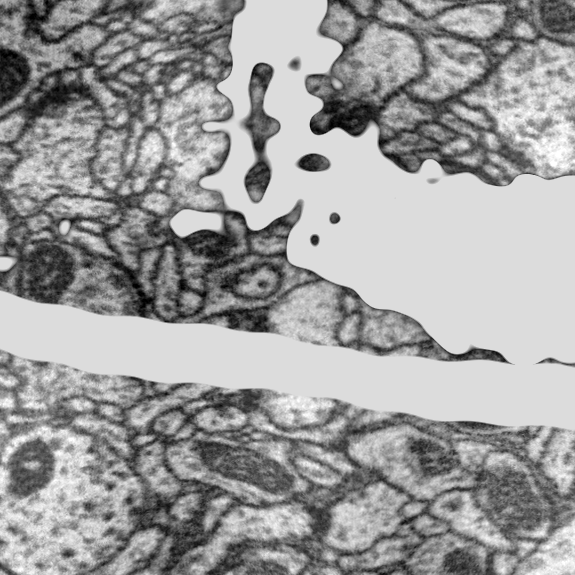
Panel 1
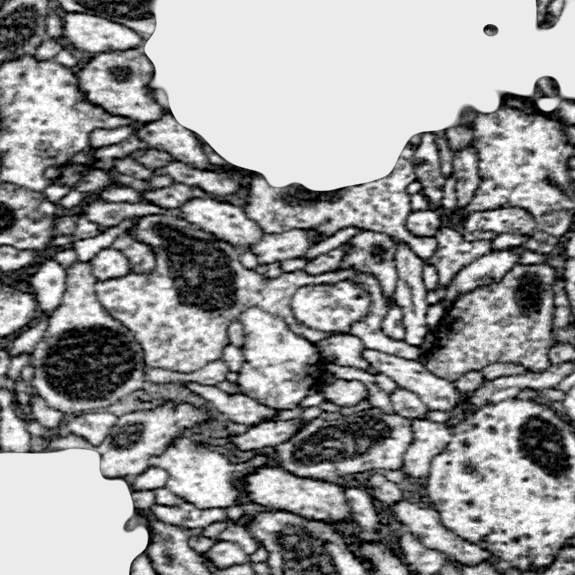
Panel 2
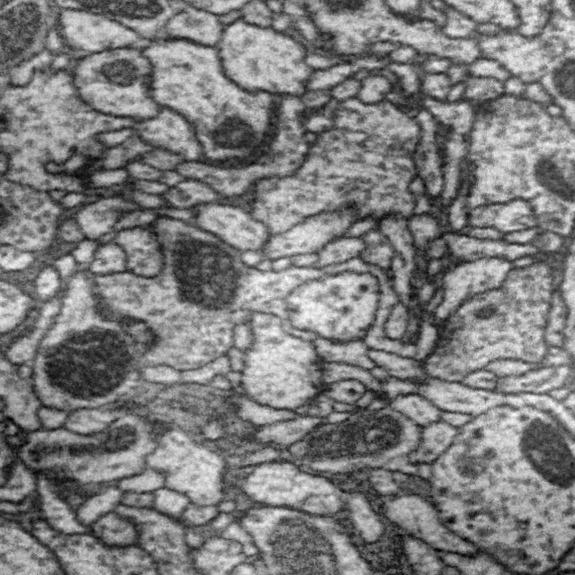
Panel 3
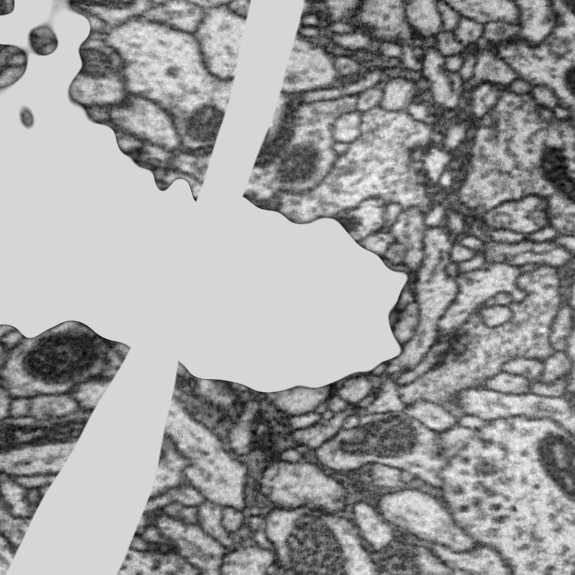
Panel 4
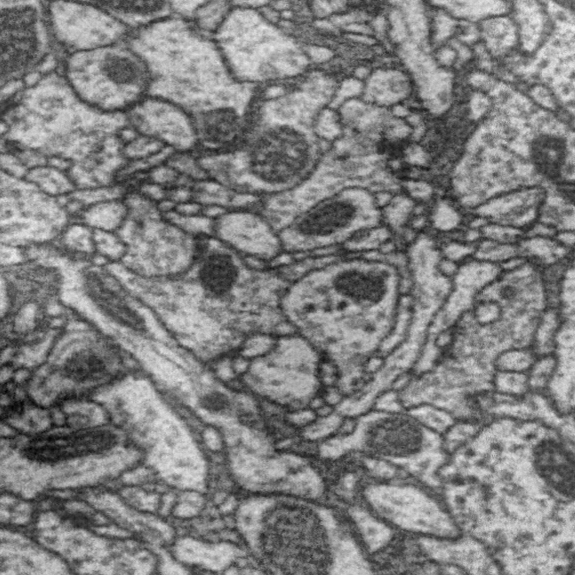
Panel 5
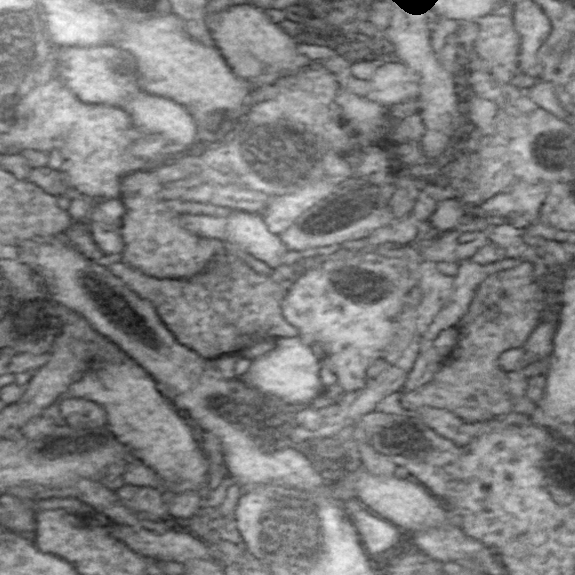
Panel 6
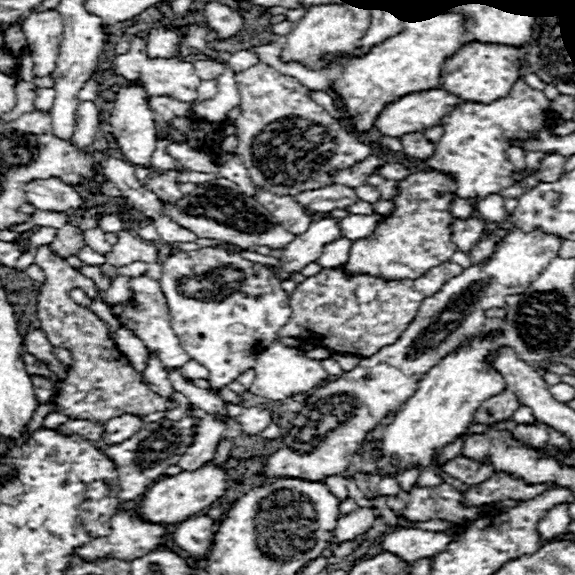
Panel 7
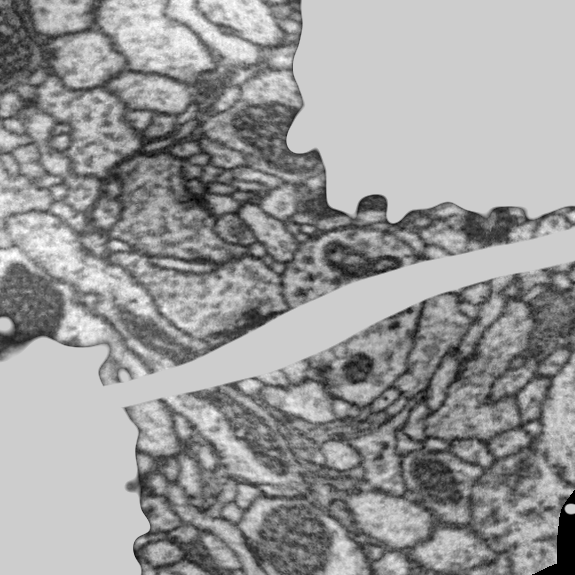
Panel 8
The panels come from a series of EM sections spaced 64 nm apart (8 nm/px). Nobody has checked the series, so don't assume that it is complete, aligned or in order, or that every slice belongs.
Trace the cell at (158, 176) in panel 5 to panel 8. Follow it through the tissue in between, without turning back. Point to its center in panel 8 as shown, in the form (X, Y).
(190, 149)

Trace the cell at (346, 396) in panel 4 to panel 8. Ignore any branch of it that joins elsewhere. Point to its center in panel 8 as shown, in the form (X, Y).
(361, 349)

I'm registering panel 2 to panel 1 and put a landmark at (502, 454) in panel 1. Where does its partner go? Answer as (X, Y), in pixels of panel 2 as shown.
(69, 434)

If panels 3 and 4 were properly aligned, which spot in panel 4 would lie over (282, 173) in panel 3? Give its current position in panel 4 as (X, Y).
(303, 180)

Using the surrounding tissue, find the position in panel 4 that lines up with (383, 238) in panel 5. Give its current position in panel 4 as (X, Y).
(397, 242)

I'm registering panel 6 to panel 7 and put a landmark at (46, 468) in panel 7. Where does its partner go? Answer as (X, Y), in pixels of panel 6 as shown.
(528, 468)

